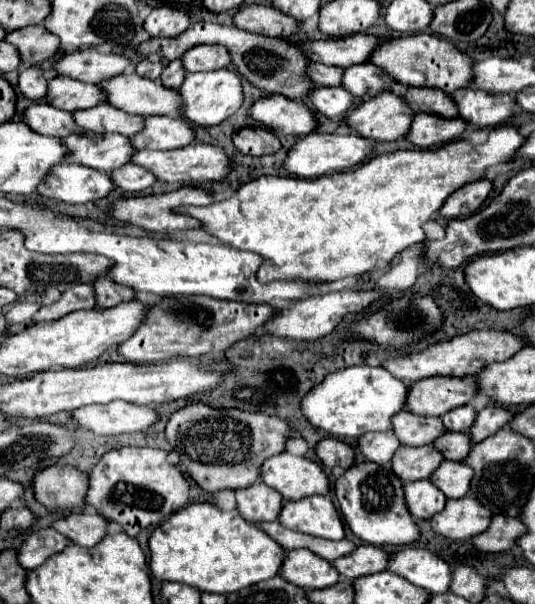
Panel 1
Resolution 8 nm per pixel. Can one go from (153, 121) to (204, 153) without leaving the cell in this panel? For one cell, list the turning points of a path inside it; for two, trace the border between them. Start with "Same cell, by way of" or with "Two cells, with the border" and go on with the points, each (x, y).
Two cells, with the border (137, 151), (145, 149), (157, 151), (177, 150), (178, 148), (185, 148), (190, 144), (196, 143), (197, 141)

